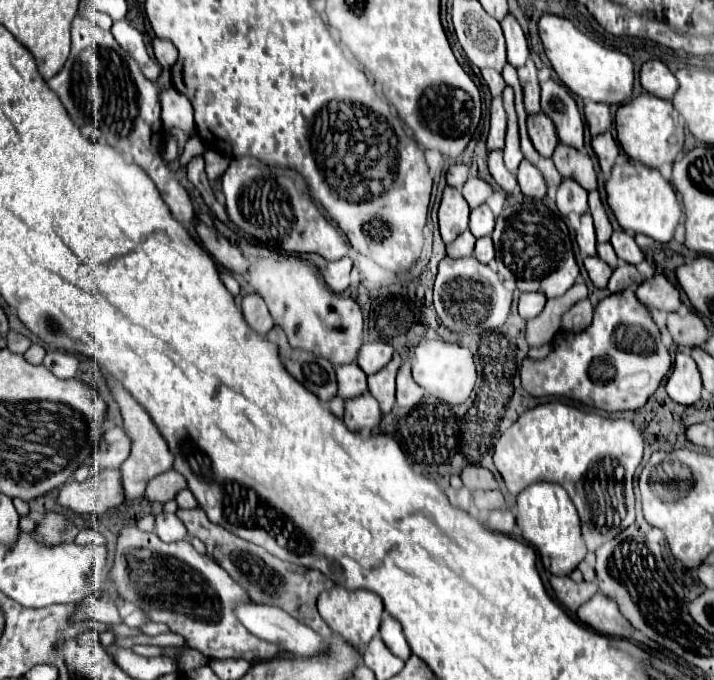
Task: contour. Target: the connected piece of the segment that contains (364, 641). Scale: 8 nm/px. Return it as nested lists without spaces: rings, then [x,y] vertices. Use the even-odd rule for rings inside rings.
[[[336,587],[336,589],[320,595],[320,599],[318,599],[318,611],[320,611],[322,619],[328,623],[328,627],[358,651],[364,651],[364,647],[370,643],[370,639],[378,633],[382,609],[384,609],[382,601],[374,593],[346,591],[344,587]]]

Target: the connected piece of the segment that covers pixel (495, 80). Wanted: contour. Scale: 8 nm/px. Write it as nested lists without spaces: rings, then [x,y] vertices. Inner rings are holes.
[[[484,69],[484,71],[482,71],[482,77],[484,77],[484,81],[486,81],[486,85],[488,85],[490,93],[492,93],[492,97],[502,95],[506,83],[504,83],[504,79],[502,79],[500,73],[496,73],[496,71],[492,71],[492,69]]]

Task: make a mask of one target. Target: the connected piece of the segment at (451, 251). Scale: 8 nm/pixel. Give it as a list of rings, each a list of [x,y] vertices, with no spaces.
[[[464,231],[460,233],[452,243],[446,245],[446,253],[450,257],[466,257],[466,255],[472,255],[474,251],[474,243],[476,243],[476,237],[470,233],[470,231]]]

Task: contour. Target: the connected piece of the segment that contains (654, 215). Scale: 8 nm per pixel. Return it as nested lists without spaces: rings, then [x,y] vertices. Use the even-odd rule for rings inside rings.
[[[634,161],[614,165],[612,175],[604,187],[606,187],[606,201],[622,229],[648,235],[658,243],[668,243],[672,239],[682,211],[672,185],[658,173],[658,169],[650,169]]]

